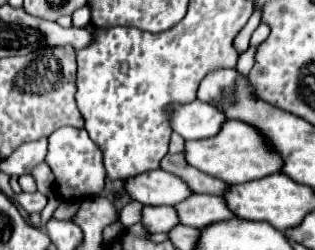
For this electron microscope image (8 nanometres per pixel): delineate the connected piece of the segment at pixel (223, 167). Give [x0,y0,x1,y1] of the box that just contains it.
[185,120,279,184]

